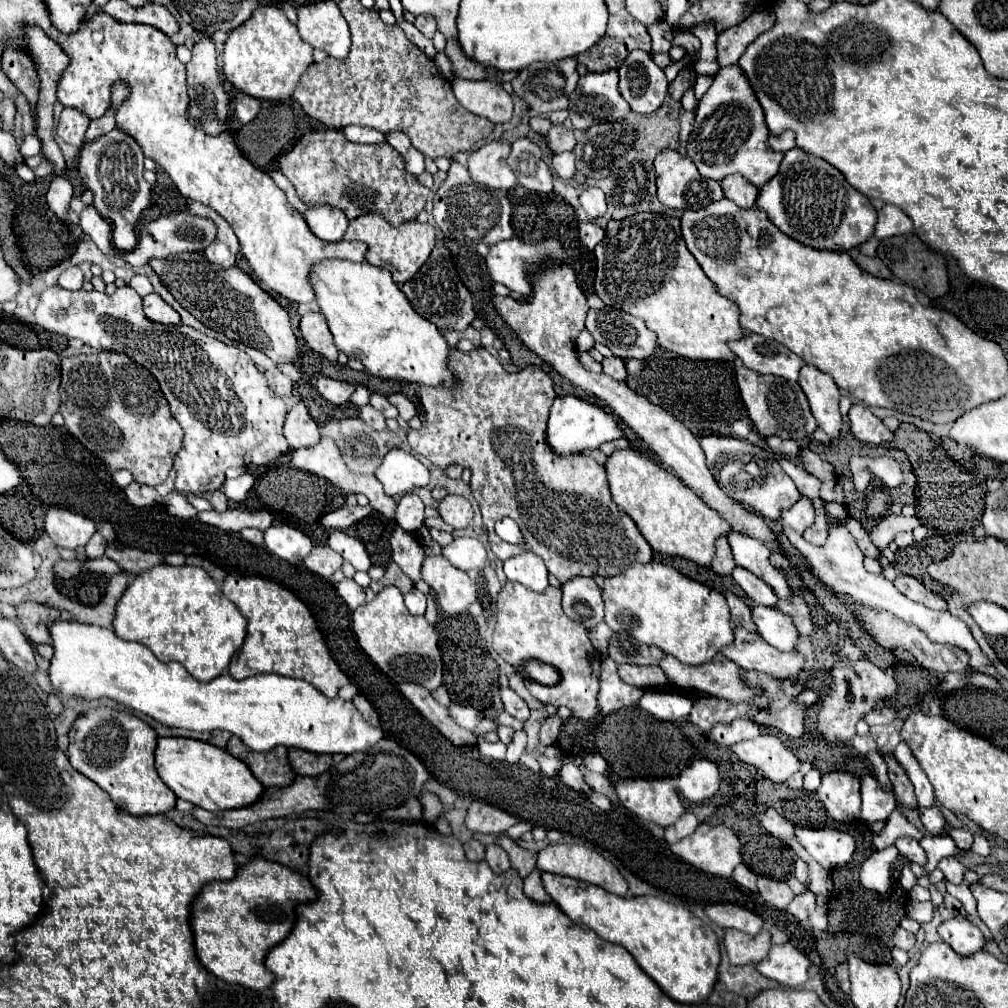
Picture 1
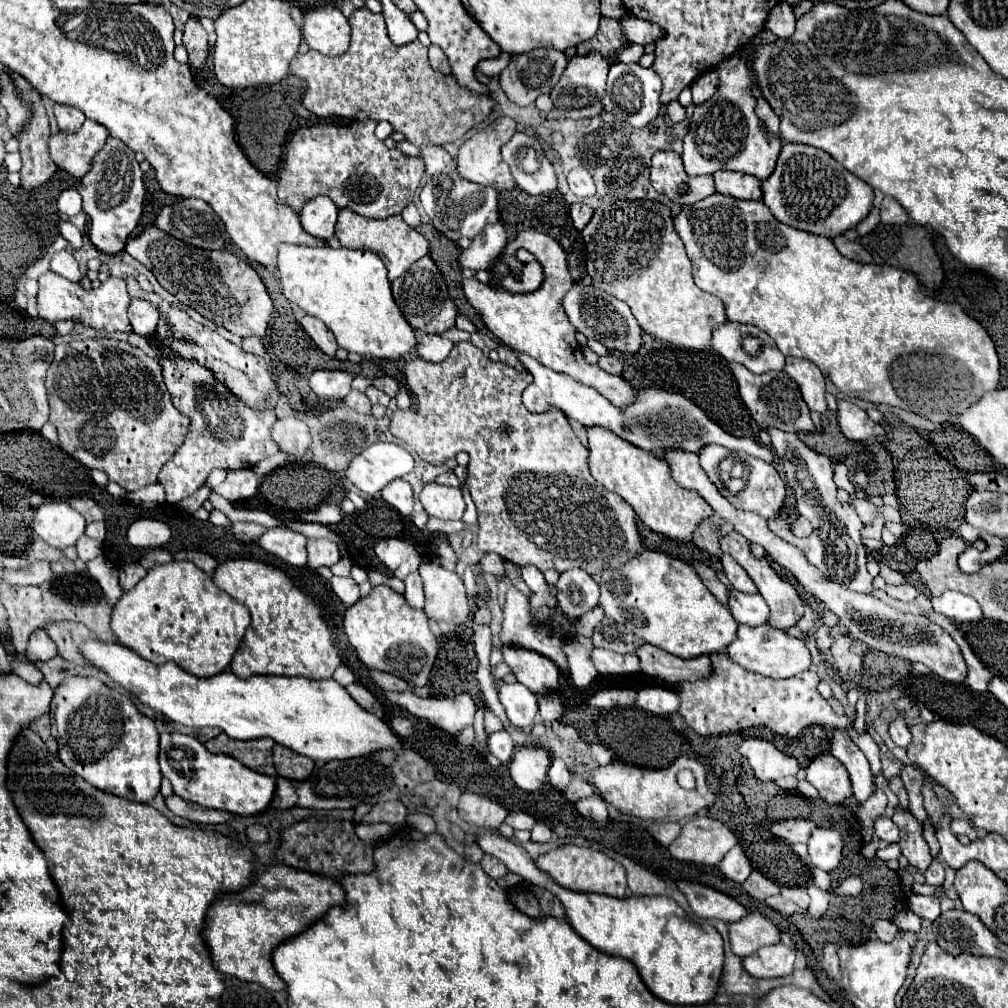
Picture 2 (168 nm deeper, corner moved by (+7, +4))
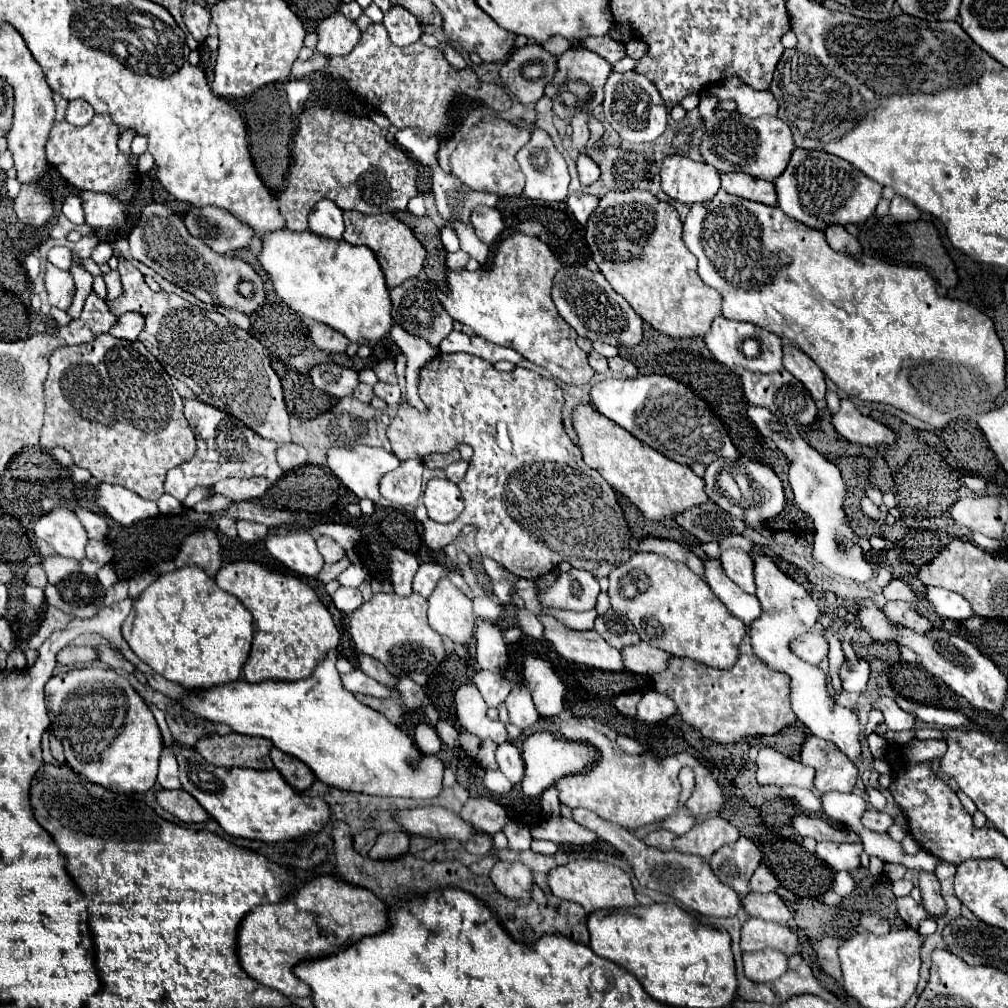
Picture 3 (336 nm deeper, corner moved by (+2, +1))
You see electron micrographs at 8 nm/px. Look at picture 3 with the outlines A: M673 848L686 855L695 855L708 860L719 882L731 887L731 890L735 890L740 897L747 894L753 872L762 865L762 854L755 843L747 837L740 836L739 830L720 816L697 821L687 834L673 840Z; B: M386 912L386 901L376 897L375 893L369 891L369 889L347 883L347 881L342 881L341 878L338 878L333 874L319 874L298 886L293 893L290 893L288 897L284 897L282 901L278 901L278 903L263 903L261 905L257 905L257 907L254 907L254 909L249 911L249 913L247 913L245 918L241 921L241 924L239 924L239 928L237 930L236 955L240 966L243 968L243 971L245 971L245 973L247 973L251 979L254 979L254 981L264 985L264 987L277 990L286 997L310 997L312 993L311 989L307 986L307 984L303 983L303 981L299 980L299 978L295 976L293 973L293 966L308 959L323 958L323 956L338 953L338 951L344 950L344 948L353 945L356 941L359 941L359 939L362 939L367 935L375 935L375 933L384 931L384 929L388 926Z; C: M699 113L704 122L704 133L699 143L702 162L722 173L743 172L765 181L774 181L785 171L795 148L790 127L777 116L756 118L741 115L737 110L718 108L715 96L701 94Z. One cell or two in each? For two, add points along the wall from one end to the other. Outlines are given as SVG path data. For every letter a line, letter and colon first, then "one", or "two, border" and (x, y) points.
A: two, border (739, 835), (732, 843), (721, 846), (709, 860)
B: one
C: one

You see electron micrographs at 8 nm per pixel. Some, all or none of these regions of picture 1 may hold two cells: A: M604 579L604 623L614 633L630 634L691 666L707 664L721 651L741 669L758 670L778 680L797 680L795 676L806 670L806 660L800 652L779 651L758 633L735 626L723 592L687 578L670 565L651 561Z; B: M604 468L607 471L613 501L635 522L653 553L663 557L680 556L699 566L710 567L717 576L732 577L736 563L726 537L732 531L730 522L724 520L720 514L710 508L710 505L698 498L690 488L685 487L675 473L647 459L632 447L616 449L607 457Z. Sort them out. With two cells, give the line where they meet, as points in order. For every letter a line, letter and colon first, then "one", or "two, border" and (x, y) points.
A: two, border (735, 626), (733, 628), (733, 641), (720, 650)
B: two, border (725, 536), (722, 535), (715, 542), (714, 556), (710, 560), (710, 566)

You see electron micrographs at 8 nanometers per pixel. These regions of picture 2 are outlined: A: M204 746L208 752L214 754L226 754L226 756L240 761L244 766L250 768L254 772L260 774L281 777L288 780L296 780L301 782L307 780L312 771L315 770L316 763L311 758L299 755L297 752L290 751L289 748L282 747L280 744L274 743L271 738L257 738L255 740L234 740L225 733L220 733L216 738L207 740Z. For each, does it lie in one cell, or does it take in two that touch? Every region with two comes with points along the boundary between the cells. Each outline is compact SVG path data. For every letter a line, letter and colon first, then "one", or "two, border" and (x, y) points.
A: two, border (275, 743), (272, 746), (271, 752), (273, 766), (278, 775)

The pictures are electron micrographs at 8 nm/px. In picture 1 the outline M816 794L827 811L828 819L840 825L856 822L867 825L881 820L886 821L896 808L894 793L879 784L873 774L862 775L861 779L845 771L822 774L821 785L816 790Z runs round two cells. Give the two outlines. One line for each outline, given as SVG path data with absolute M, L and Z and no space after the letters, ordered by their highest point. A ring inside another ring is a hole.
M833 771L822 774L821 785L816 790L819 801L827 811L828 819L843 825L861 822L861 781L855 775L845 771Z
M874 775L861 776L861 822L867 825L887 820L896 808L894 793L877 782Z

